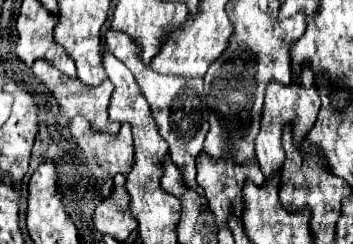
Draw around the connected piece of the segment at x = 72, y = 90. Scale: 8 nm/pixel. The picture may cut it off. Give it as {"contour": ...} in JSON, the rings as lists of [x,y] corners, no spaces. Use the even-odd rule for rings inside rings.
{"contour":[[[44,59],[36,61],[34,67],[32,67],[32,71],[34,71],[34,75],[52,91],[52,95],[58,99],[58,103],[60,103],[60,107],[64,109],[66,117],[72,119],[72,117],[76,117],[76,115],[84,115],[84,117],[90,121],[92,129],[94,129],[94,131],[100,131],[100,133],[116,135],[116,133],[120,131],[120,123],[118,123],[118,121],[112,121],[112,119],[108,117],[110,95],[112,95],[112,91],[114,91],[114,85],[112,85],[108,79],[106,79],[102,85],[98,85],[98,87],[86,87],[86,85],[82,85],[78,79],[70,79],[70,77],[62,75],[58,69],[54,69],[52,65],[48,65],[48,61],[44,61]]]}

